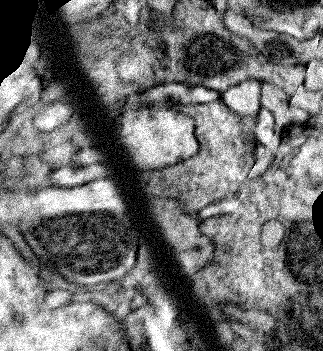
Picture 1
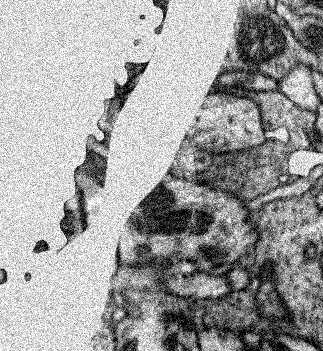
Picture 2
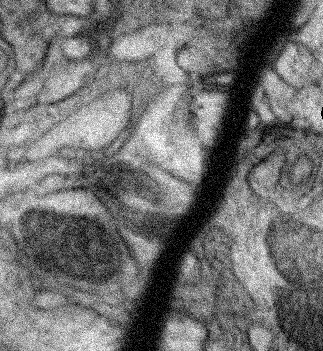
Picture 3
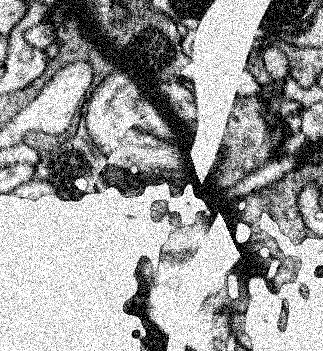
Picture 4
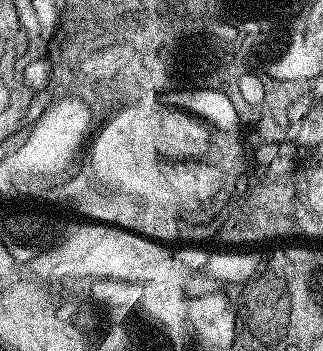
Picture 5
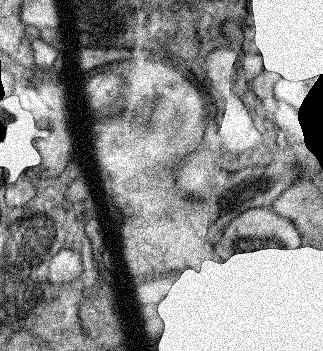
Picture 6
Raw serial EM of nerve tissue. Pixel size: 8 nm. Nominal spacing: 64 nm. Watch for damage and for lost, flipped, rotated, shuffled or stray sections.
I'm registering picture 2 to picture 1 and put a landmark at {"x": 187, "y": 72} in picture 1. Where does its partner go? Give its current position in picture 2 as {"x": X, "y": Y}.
{"x": 247, "y": 58}

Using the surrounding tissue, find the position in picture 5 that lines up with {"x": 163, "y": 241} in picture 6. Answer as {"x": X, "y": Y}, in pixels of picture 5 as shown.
{"x": 132, "y": 252}

